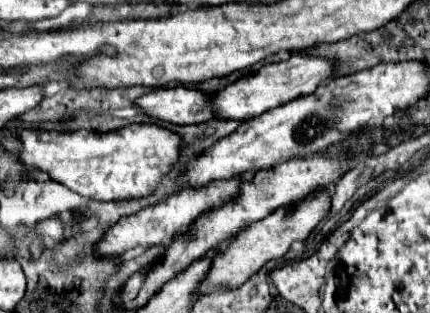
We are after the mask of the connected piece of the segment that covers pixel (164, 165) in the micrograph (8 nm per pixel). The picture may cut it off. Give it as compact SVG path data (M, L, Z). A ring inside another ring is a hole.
M129 124L125 128L105 132L105 134L89 132L89 130L75 130L75 132L21 130L17 140L21 142L17 160L25 168L29 170L37 168L41 172L47 172L51 180L91 200L131 200L131 198L143 198L143 196L153 194L161 178L173 168L179 156L179 146L181 146L181 138L177 134L155 124Z

